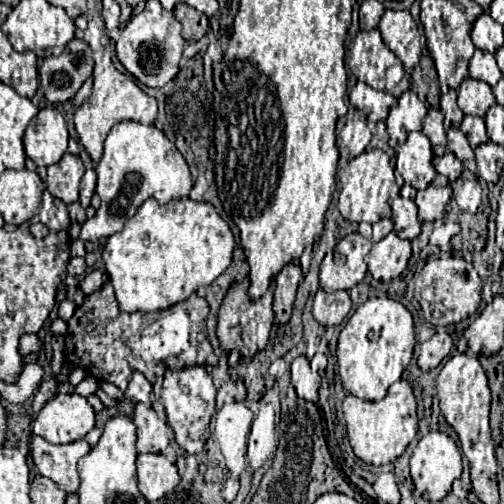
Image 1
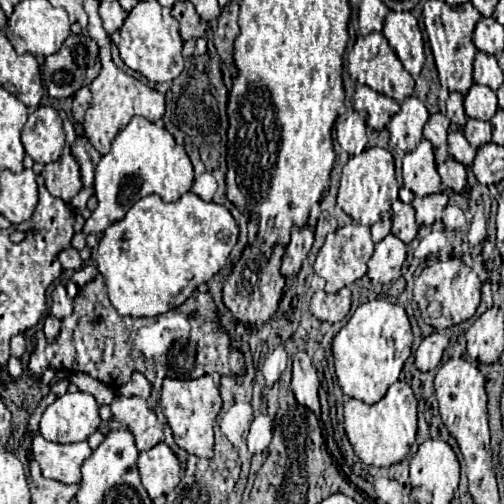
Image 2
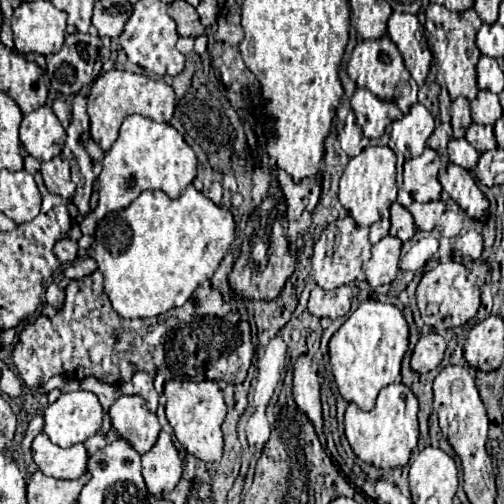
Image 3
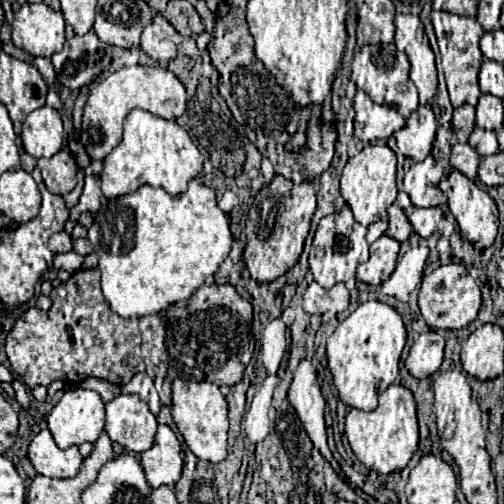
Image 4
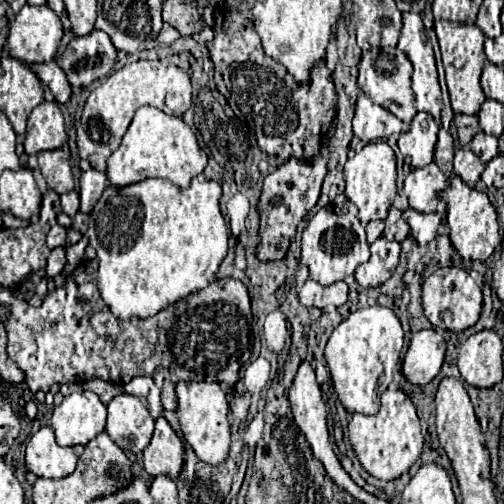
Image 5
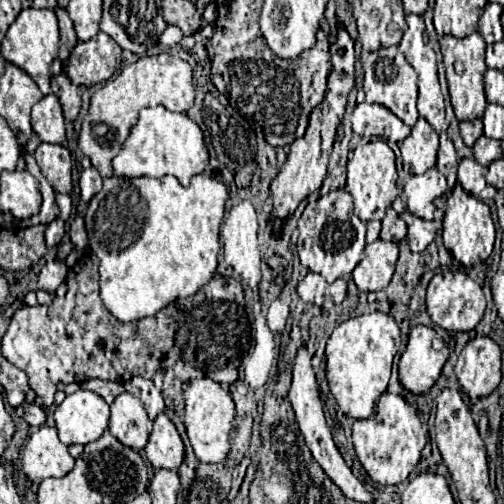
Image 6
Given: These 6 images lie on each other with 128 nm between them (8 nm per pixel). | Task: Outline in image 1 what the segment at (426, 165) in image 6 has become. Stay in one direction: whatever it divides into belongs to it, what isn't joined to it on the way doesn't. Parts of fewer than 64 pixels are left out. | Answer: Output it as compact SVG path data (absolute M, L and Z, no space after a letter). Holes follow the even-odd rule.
M406 90L386 118L388 134L392 142L404 142L406 136L414 130L422 130L422 120L426 116L426 106L418 100L416 92Z

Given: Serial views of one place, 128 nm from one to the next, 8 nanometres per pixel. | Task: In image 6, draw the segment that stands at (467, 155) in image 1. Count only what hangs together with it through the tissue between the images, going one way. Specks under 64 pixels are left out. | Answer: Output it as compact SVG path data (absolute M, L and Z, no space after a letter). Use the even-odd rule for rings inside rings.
M474 158L460 160L460 166L458 166L458 182L462 184L462 188L468 194L478 196L480 190L486 186L486 182L484 182L484 168Z

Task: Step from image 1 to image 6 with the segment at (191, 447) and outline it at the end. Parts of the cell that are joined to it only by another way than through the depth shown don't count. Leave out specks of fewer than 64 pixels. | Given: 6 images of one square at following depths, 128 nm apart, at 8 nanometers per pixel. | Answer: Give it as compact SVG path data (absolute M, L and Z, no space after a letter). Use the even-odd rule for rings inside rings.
M196 378L184 384L184 426L190 438L190 444L200 462L224 462L230 450L230 432L234 422L234 402L218 382L210 378Z

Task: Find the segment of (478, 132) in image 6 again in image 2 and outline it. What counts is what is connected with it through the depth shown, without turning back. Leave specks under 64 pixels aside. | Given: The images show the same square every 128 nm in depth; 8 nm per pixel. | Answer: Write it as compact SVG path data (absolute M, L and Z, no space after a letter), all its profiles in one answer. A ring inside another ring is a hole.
M452 92L450 96L448 96L448 100L446 100L446 108L448 108L448 118L450 118L450 130L462 130L464 128L464 124L466 124L466 120L468 120L468 116L466 116L466 112L464 112L464 106L462 106L462 100L464 100L464 96L460 94L460 92Z

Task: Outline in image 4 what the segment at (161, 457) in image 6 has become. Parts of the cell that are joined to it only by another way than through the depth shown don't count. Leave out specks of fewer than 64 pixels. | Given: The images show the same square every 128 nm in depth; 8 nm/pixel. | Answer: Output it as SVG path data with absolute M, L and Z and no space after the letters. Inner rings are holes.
M160 424L154 446L142 454L142 468L152 488L174 486L182 472L182 448L176 434Z

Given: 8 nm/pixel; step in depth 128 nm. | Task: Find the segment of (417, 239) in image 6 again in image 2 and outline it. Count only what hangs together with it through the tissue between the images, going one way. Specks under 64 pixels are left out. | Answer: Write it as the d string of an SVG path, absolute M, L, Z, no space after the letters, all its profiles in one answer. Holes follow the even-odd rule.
M436 192L430 196L422 196L422 198L414 198L412 206L416 210L416 222L422 226L430 226L438 220L438 216L442 214L442 210L448 204L448 196L446 192Z

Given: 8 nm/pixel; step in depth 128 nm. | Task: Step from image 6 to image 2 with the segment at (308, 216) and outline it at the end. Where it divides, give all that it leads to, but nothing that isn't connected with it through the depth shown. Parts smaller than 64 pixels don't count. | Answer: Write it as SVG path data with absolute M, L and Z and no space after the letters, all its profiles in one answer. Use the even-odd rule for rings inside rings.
M350 224L344 228L338 228L336 232L328 234L324 246L318 252L318 258L314 262L314 272L324 278L326 286L324 290L330 294L336 294L340 288L354 284L356 280L360 280L366 274L366 260L370 258L374 250L374 242L370 238L370 228L360 226L360 224Z

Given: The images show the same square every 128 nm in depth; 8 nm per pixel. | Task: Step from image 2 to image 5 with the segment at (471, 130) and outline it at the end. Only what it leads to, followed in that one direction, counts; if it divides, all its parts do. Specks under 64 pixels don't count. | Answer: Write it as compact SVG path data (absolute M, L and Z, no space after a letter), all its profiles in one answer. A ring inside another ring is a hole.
M480 130L480 132L472 138L470 148L472 148L472 152L474 152L482 162L488 162L488 160L492 160L492 158L498 154L498 138L496 138L496 136L488 136L488 134L484 134L484 132Z

